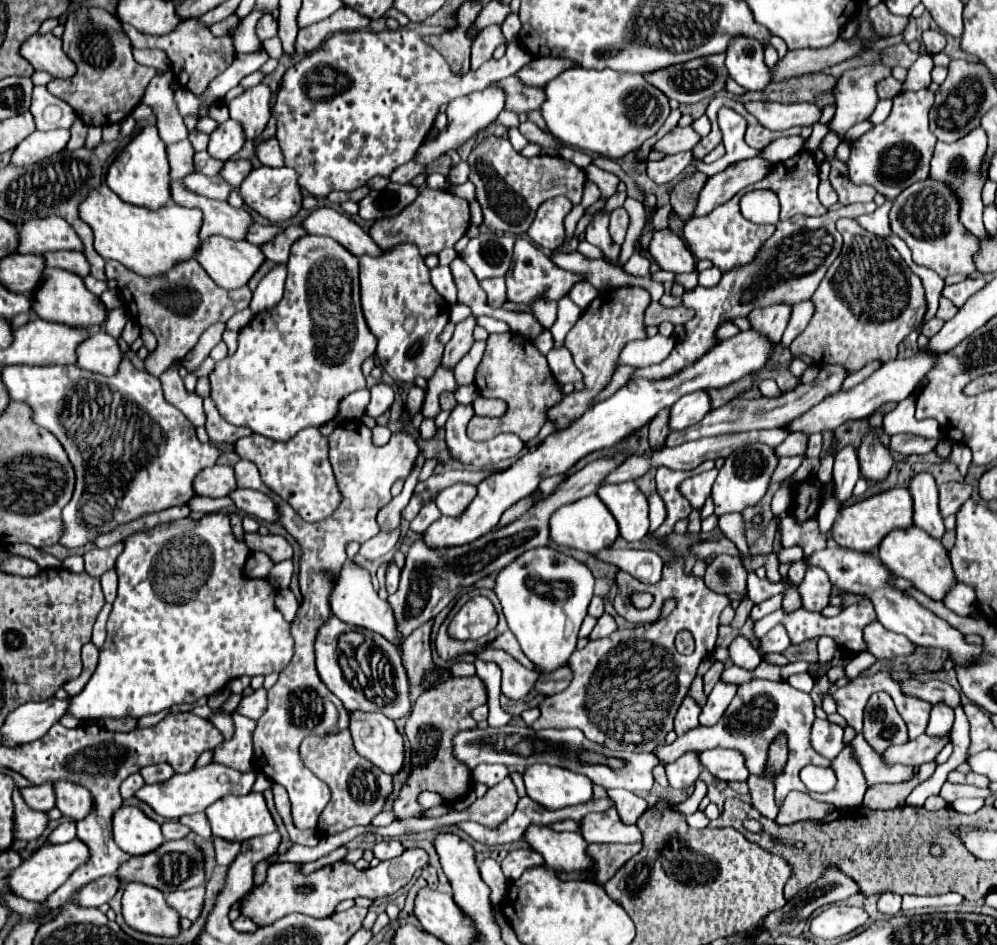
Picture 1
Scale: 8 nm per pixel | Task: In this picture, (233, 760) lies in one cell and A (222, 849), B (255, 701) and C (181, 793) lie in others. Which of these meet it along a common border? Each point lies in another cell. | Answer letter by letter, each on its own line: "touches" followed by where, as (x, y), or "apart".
A: apart
B: touches (245, 716)
C: touches (231, 767)

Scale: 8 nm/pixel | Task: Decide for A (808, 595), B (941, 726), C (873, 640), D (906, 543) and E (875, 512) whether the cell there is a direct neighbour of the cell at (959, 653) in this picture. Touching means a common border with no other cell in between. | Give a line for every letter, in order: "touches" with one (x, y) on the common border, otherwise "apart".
A: touches (824, 572)
B: apart
C: touches (897, 633)
D: touches (884, 564)
E: touches (856, 549)

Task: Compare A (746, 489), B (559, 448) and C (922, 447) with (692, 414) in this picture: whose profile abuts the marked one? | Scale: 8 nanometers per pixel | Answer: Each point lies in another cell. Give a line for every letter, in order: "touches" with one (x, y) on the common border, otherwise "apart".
A: apart
B: touches (688, 393)
C: apart

